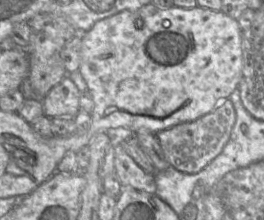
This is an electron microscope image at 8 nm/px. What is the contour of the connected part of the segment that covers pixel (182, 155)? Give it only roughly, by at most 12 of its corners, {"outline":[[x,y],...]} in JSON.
{"outline":[[235,109],[210,113],[156,135],[172,167],[196,174],[230,139]]}

